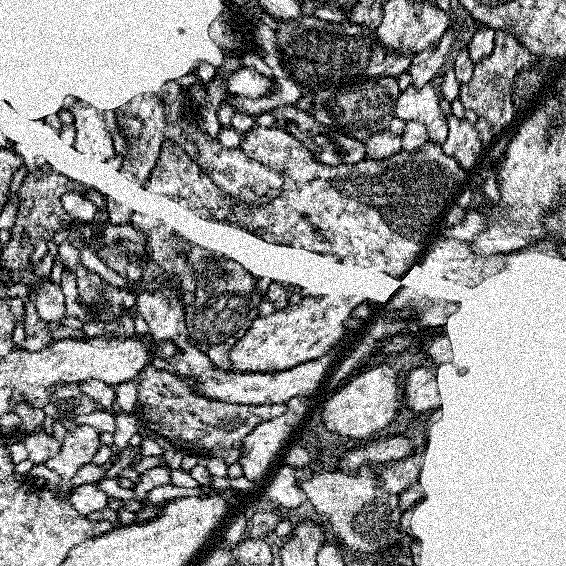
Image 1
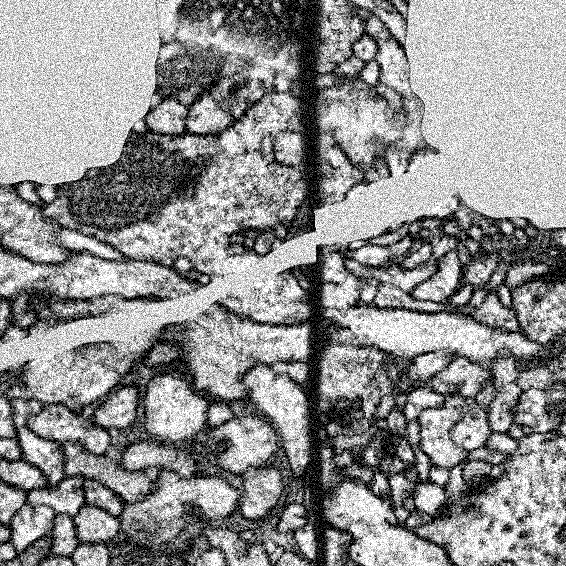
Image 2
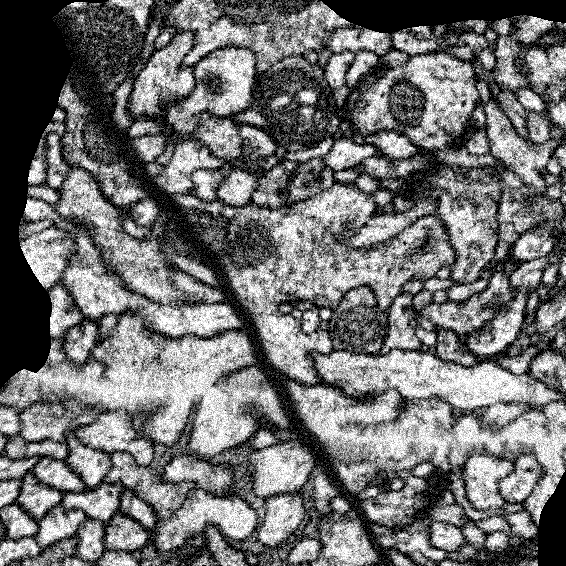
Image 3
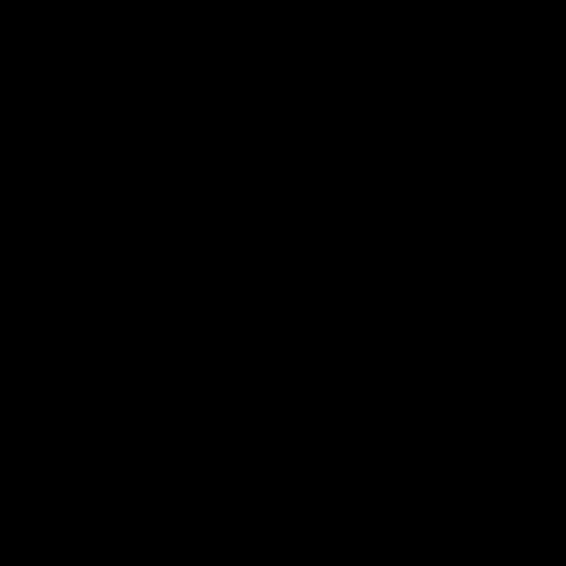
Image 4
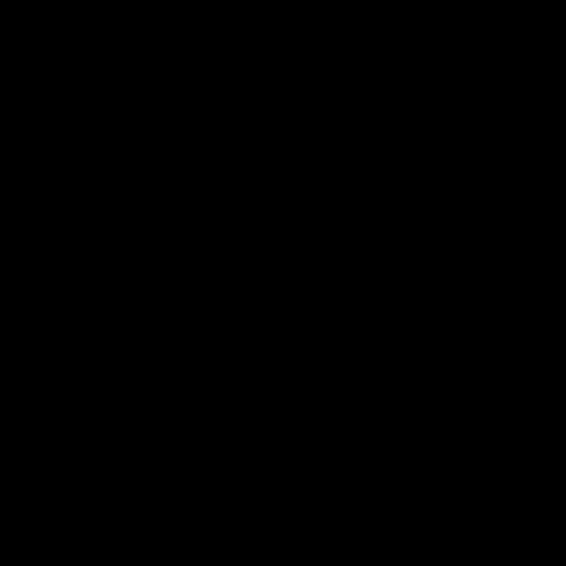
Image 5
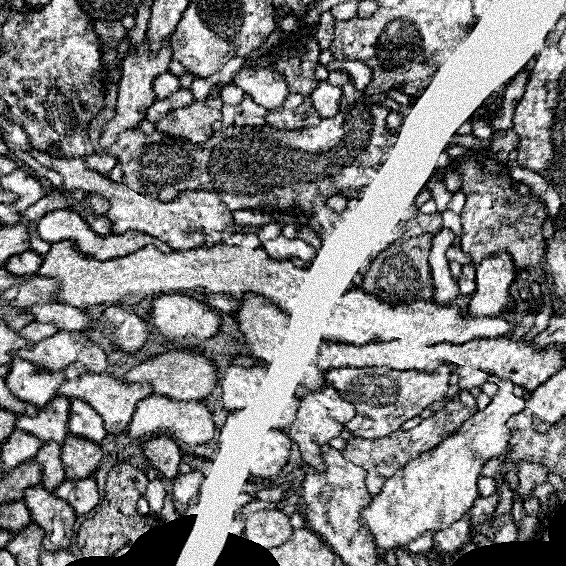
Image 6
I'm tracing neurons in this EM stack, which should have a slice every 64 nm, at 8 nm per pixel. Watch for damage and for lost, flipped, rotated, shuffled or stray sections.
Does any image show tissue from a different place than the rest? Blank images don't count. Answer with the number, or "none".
none

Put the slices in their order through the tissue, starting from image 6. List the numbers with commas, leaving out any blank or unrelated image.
6, 3, 2, 1

